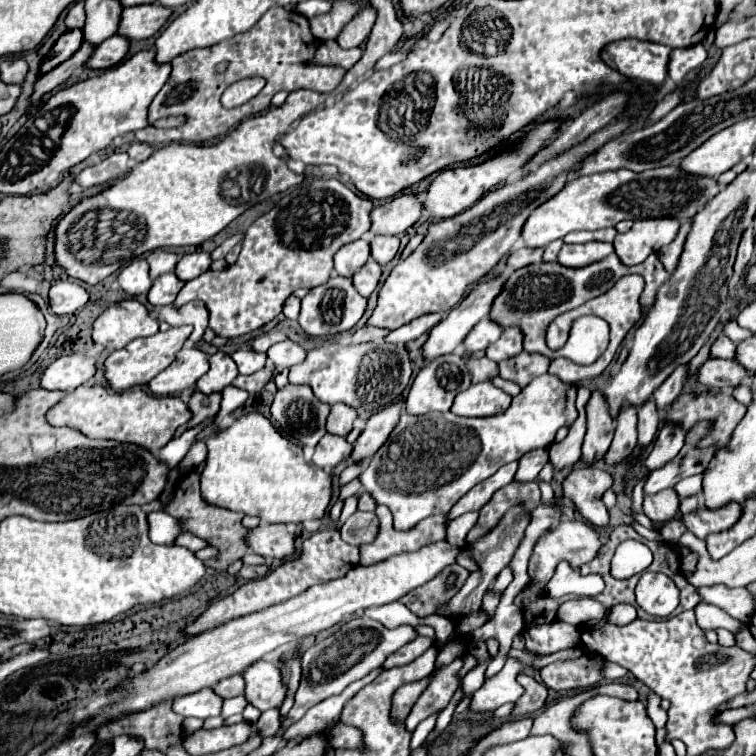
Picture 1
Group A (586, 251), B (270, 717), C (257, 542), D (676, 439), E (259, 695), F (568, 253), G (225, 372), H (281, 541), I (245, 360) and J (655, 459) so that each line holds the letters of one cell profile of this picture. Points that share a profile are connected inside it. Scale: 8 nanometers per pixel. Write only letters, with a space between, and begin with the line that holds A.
A F
B
C H
D J
E
G
I

